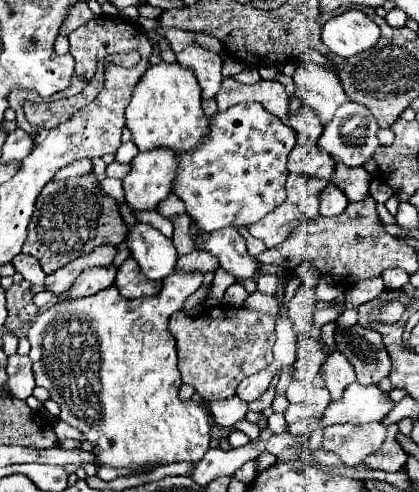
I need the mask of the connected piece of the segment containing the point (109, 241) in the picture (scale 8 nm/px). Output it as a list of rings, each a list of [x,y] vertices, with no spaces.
[[[93,173],[66,179],[65,192],[62,193],[62,188],[59,188],[56,192],[58,195],[54,194],[54,181],[50,181],[36,199],[36,209],[28,225],[28,237],[22,253],[36,257],[44,273],[54,273],[66,263],[92,253],[100,245],[118,245],[126,239],[128,227],[120,215],[118,203],[110,195],[70,195],[77,189],[92,190],[95,187],[96,177]]]

